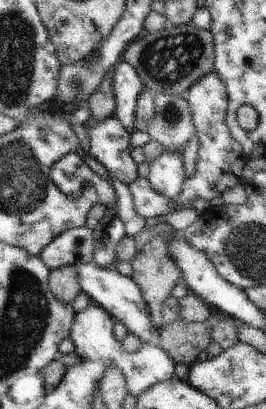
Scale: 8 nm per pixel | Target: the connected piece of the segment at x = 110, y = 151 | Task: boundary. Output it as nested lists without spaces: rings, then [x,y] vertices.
[[[115,112],[106,119],[87,121],[88,154],[95,157],[117,180],[128,186],[135,182],[137,163],[132,159],[131,131],[119,120]]]

